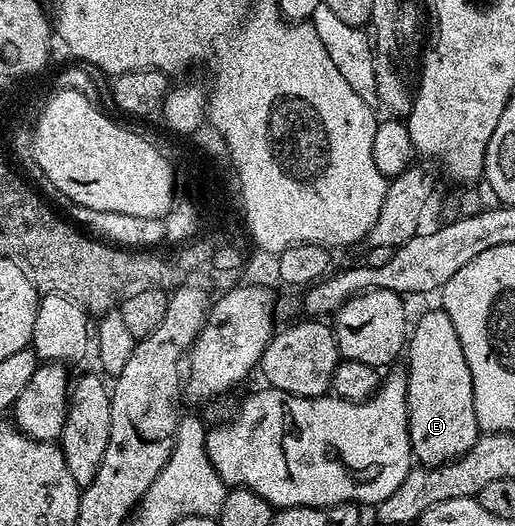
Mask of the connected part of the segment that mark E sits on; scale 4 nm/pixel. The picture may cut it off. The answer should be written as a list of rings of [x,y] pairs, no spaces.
[[[435,308],[419,316],[418,323],[415,326],[413,323],[409,331],[408,345],[405,347],[404,354],[405,362],[407,361],[406,366],[404,365],[404,373],[411,455],[423,467],[448,465],[469,452],[476,444],[480,431],[476,420],[472,372],[468,368],[468,360],[464,360],[464,348],[460,348],[460,336],[456,336],[456,324],[452,324],[445,310]]]

